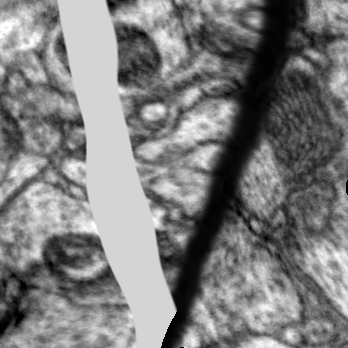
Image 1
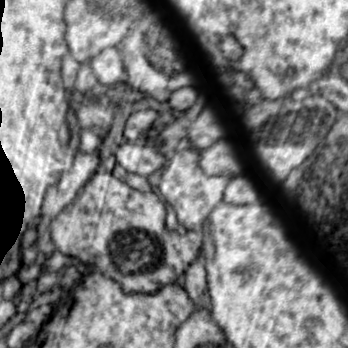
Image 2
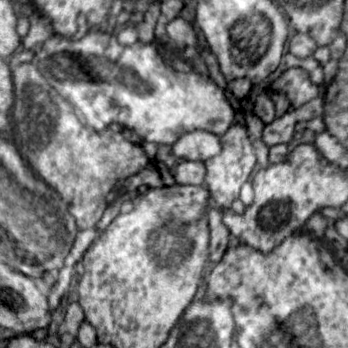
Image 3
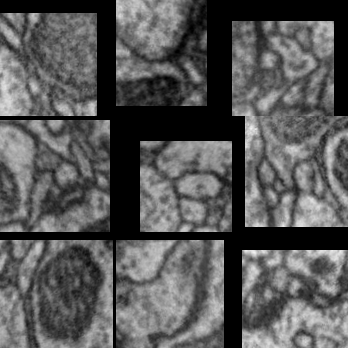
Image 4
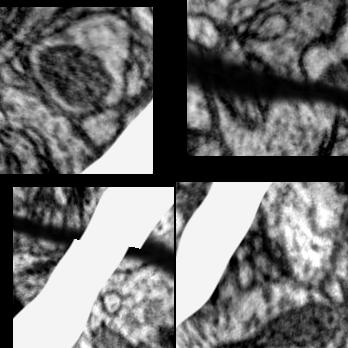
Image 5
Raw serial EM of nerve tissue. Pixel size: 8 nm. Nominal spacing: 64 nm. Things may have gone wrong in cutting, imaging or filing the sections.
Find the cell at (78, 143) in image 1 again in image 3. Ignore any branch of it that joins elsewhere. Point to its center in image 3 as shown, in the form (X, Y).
(280, 101)

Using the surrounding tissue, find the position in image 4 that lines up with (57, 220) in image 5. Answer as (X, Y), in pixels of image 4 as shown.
(282, 104)

